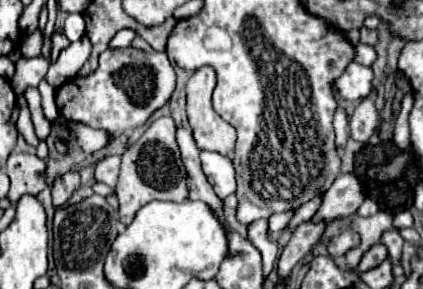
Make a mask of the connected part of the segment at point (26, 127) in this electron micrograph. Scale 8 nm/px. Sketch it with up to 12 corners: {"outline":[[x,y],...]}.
{"outline":[[23,95],[17,97],[17,129],[29,145],[37,147],[29,107]]}

